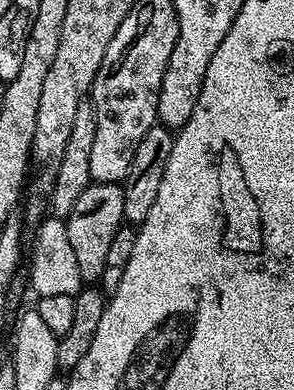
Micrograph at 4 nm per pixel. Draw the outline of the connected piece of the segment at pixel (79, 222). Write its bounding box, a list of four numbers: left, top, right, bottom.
[65,182,125,284]

